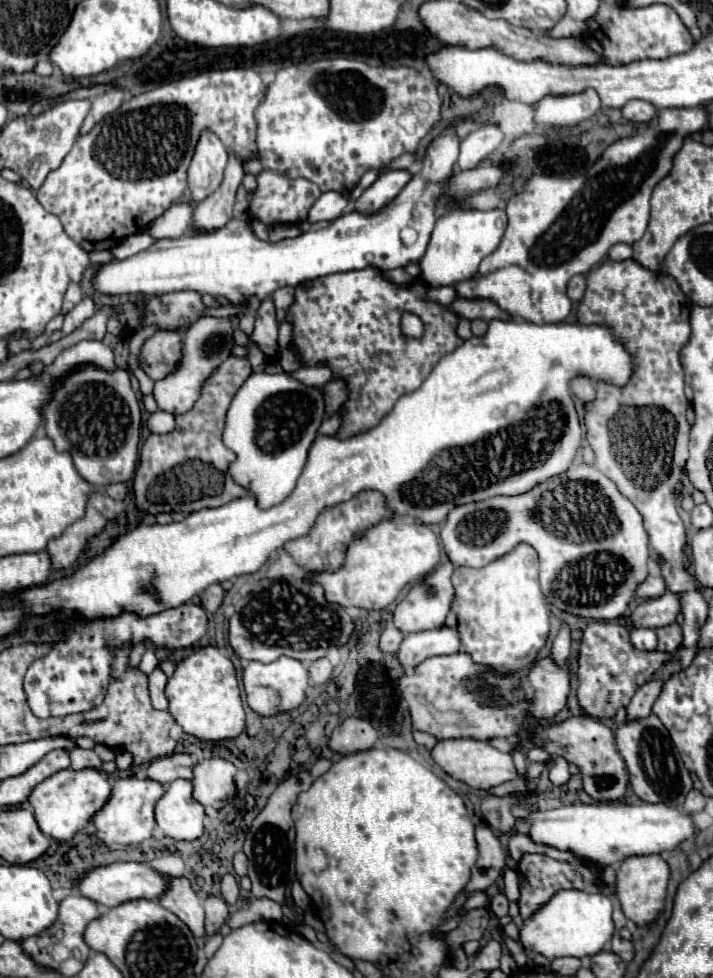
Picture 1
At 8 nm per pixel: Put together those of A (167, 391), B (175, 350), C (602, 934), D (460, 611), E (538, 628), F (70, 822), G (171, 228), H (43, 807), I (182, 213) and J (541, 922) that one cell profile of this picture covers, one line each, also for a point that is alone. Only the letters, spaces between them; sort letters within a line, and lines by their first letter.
A
B
C J
D E
F H
G I

